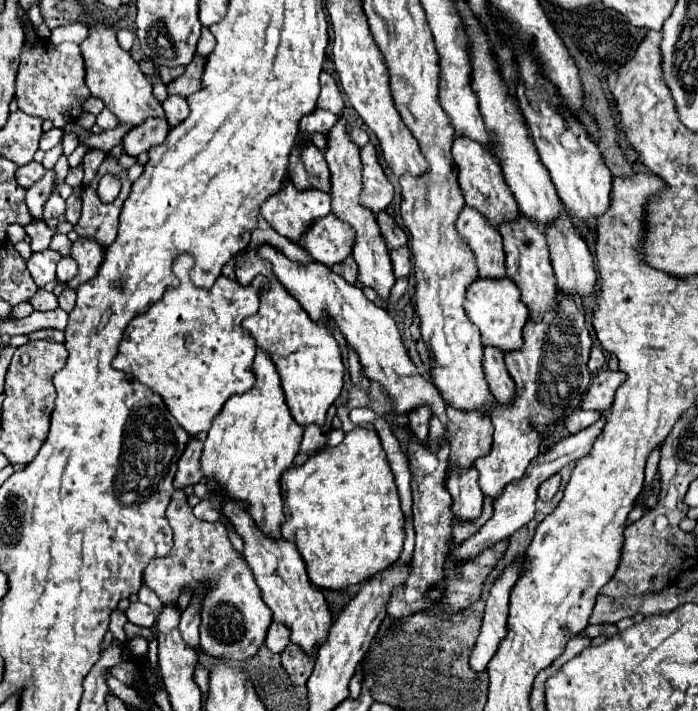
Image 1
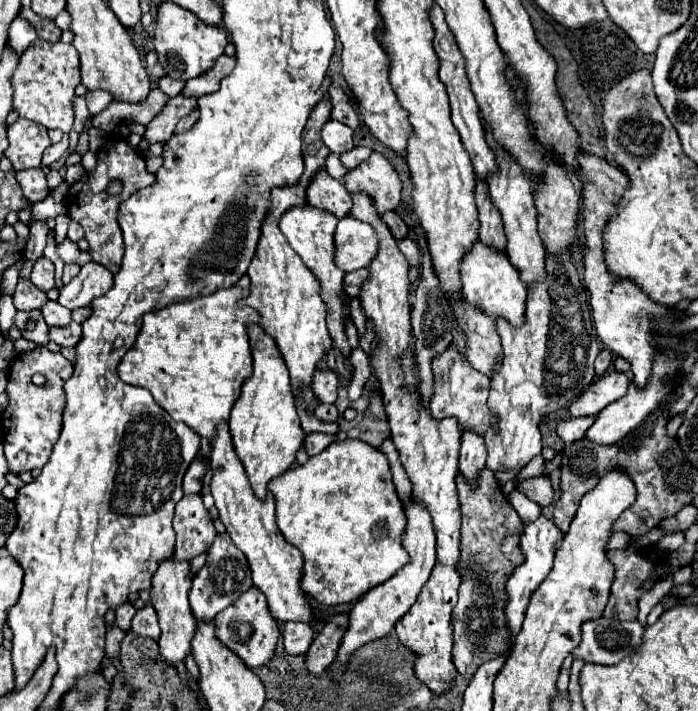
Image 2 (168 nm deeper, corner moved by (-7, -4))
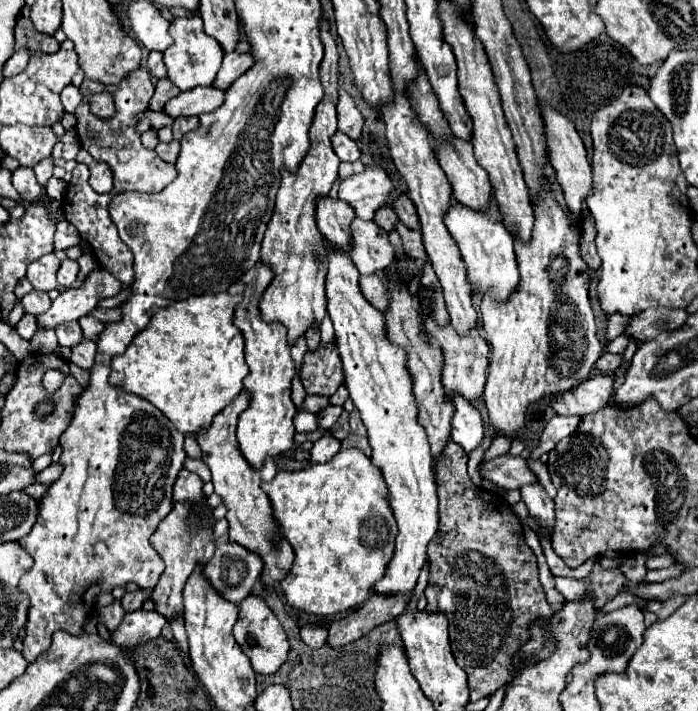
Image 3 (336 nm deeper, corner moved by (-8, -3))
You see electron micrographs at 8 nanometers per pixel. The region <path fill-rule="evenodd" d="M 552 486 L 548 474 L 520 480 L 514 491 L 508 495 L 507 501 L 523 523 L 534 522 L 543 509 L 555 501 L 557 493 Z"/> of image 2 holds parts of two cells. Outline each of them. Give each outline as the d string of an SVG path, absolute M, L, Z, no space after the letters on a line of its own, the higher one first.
M547 474L538 478L533 477L527 480L520 480L516 484L515 490L521 491L521 494L529 496L533 502L538 503L544 509L549 504L553 504L553 501L556 499L557 493L552 486Z
M515 489L508 495L507 501L514 507L515 513L523 523L534 522L534 519L538 518L543 511L538 503L533 502L529 496L521 494L521 491Z

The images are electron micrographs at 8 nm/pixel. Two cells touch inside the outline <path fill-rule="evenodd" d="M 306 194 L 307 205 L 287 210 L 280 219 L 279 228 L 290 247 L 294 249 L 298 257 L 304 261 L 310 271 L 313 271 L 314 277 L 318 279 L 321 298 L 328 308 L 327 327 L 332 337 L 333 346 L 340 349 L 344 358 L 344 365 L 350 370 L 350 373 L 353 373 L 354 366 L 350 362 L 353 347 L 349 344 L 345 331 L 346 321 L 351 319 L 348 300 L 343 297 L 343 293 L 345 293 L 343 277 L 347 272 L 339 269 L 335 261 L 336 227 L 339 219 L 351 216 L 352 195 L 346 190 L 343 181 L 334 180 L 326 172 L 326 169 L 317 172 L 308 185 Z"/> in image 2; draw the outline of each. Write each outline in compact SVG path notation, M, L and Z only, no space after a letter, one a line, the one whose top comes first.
M326 169L317 172L308 185L306 194L307 205L312 208L329 212L336 219L351 216L352 195L346 190L343 181L334 180Z
M306 205L287 210L280 219L279 228L290 247L294 249L298 257L304 261L310 271L313 271L314 277L318 279L321 298L328 308L327 327L332 337L333 346L340 349L344 358L344 365L350 370L350 373L353 373L354 366L350 362L353 347L349 344L345 331L346 321L351 319L348 300L343 297L343 293L345 293L343 277L347 272L339 269L335 261L335 232L338 221L339 219L336 219L333 214Z

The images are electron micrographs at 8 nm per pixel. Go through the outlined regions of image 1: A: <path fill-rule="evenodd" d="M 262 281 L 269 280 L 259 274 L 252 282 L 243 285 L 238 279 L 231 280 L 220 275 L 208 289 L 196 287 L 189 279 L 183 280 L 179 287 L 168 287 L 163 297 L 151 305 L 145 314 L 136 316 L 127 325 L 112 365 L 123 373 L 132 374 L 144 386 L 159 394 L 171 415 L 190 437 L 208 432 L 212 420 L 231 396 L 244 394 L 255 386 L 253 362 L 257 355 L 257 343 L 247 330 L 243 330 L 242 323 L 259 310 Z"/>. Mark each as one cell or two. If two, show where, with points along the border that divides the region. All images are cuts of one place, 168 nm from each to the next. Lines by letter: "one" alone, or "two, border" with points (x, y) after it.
A: one

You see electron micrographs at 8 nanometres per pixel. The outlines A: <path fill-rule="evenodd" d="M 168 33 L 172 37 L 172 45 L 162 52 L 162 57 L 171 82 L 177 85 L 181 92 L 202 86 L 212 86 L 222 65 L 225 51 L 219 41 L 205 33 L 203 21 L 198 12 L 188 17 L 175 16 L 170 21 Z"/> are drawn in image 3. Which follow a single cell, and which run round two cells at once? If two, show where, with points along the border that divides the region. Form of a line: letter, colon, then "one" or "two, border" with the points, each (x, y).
A: one

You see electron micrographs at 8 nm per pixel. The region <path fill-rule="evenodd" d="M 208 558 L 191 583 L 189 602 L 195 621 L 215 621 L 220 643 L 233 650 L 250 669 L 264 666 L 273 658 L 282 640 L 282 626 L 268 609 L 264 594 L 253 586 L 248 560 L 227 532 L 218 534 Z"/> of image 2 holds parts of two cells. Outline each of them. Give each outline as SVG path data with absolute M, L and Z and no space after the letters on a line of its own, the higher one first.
M226 531L223 534L217 533L207 553L208 558L204 567L193 576L189 594L190 607L195 621L213 621L216 615L222 613L222 610L233 604L241 594L247 592L253 585L248 560L245 554L233 544Z
M253 585L233 604L222 610L222 613L216 615L214 621L220 643L233 650L250 669L266 665L282 640L281 624L270 613L264 594Z

